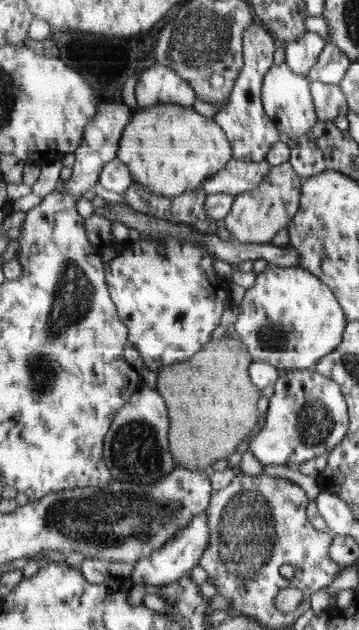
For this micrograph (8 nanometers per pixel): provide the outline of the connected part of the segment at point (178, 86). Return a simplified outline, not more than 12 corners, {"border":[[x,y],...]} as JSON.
{"border":[[161,63],[135,84],[141,108],[170,102],[192,107],[191,83]]}

